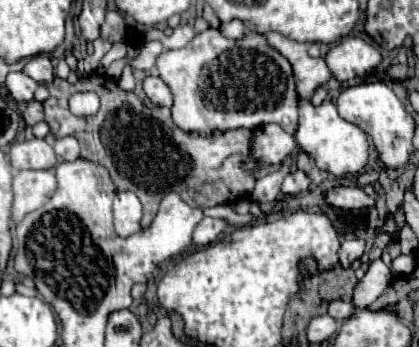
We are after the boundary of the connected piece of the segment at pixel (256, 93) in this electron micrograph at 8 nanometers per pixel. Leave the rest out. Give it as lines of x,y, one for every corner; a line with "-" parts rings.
208,28
202,34
196,34
188,46
180,50
168,50
158,56
156,62
160,78
170,86
174,94
172,118
174,124
186,132
194,132
200,136
208,136
214,132
250,128
262,124
278,124
284,132
294,134
298,128
298,96
292,78
290,62
268,44
264,34
248,30
240,40
228,40
220,34
220,30

